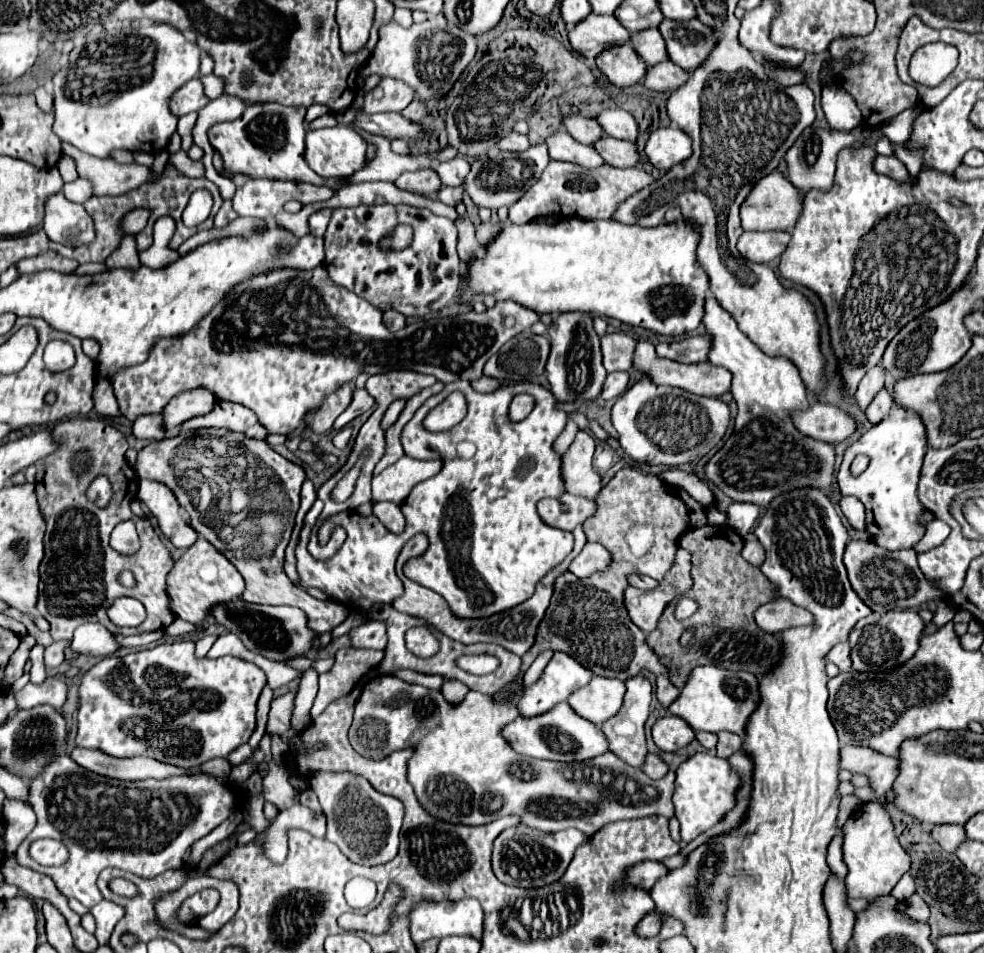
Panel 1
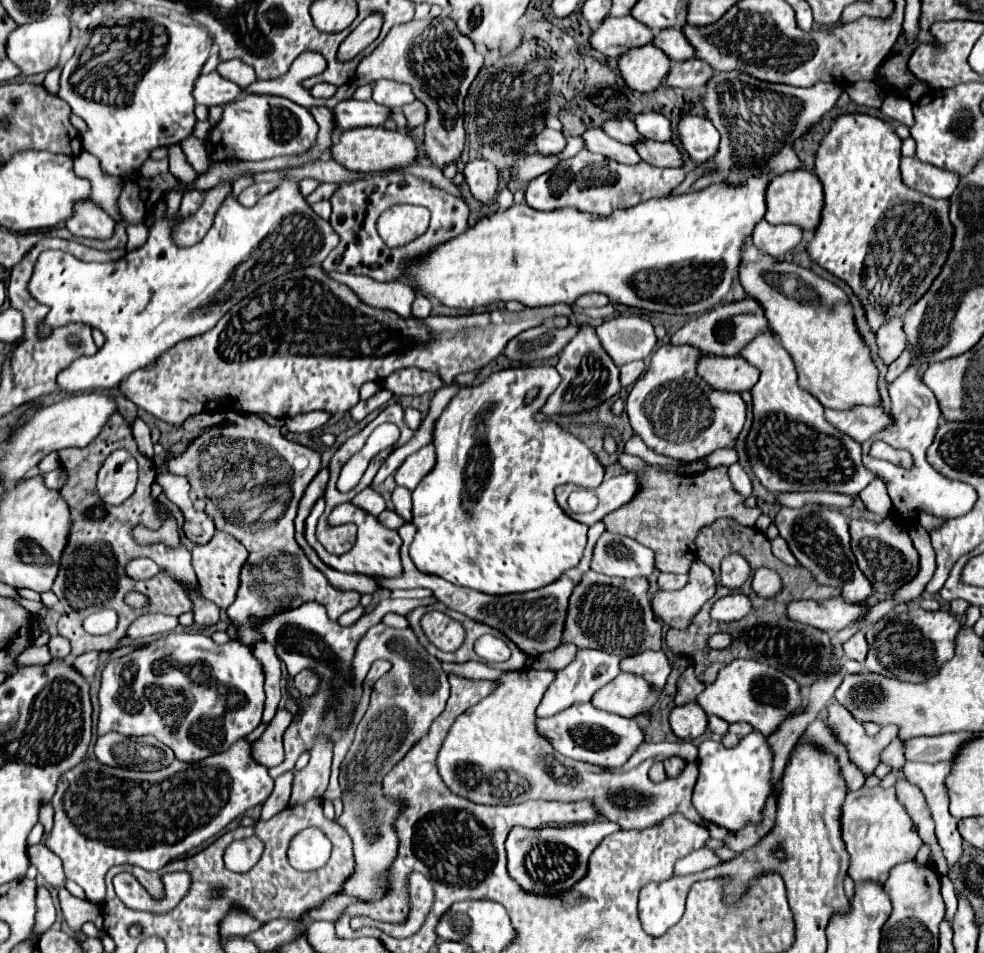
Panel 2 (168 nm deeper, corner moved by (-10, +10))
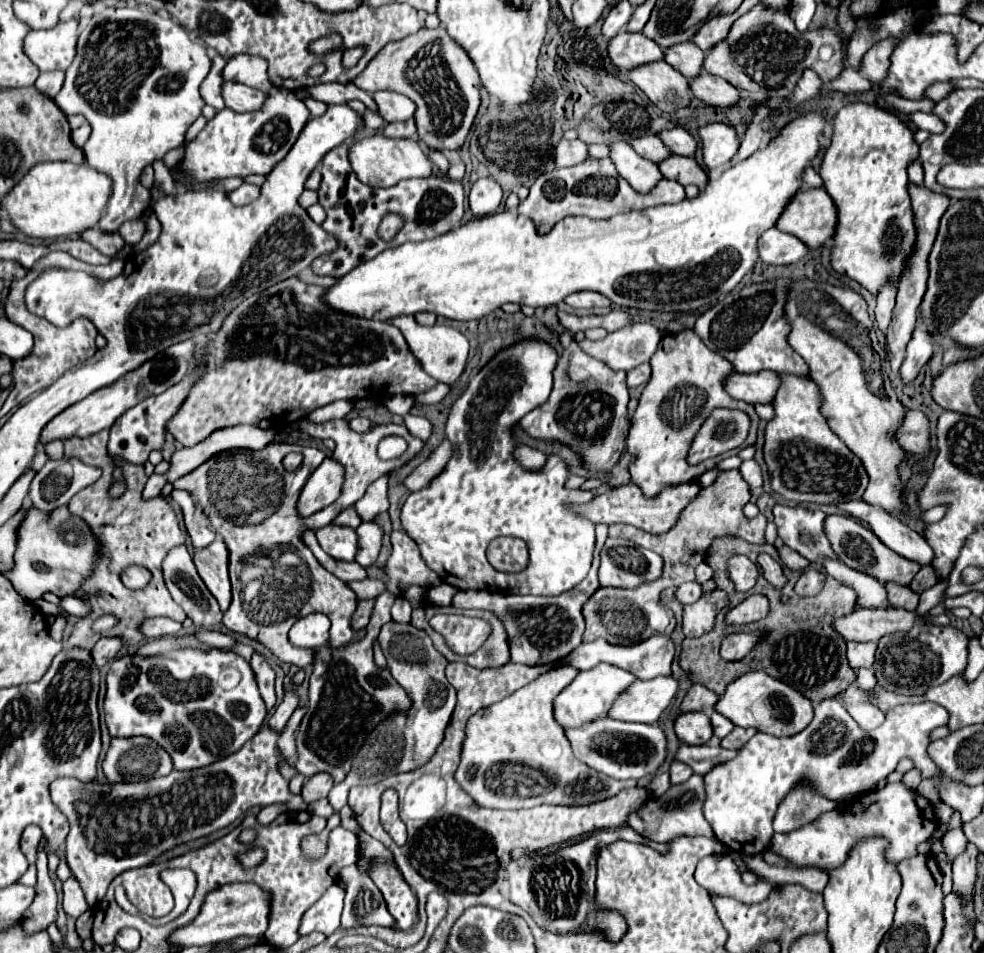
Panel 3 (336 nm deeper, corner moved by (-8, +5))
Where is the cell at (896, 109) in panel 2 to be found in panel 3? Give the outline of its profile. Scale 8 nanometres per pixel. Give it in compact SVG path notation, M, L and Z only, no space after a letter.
M912 112L908 114L910 122L920 128L920 130L928 130L928 132L942 132L944 130L944 124L940 122L938 116L934 114L926 114L926 112Z

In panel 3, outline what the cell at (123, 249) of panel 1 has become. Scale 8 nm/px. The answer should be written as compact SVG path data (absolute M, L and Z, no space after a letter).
M156 160L152 166L154 166L154 172L156 172L154 186L158 186L158 190L162 190L162 194L176 194L178 188L174 186L174 180L170 176L170 170L164 166L164 162L162 160Z

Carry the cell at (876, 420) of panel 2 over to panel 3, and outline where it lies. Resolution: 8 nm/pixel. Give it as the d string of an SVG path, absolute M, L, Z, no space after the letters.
M906 410L906 418L902 418L902 426L898 428L898 446L916 454L930 446L928 418L920 410Z

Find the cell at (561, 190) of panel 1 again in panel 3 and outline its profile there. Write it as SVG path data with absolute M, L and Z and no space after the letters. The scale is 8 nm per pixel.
M610 158L602 160L586 160L582 164L570 168L554 168L552 172L544 172L530 186L530 194L524 202L520 202L518 212L526 214L536 222L536 226L554 226L564 216L588 216L588 218L612 218L614 214L626 214L632 210L644 210L658 204L674 204L684 200L684 186L662 178L654 190L648 194L638 194L614 168Z

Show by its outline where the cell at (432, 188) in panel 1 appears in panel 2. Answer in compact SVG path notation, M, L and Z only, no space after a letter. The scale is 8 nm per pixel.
M428 17L422 21L410 21L408 25L392 27L388 37L358 63L356 83L366 85L378 79L394 79L398 83L410 85L416 99L428 107L424 137L426 155L444 167L456 161L462 153L466 139L464 99L482 65L484 55L480 55L474 43L456 29L452 19Z

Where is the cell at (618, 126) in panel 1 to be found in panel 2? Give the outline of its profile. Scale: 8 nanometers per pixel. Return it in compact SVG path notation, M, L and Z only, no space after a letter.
M640 113L634 117L634 123L646 139L672 141L672 137L674 137L672 121L660 113Z

